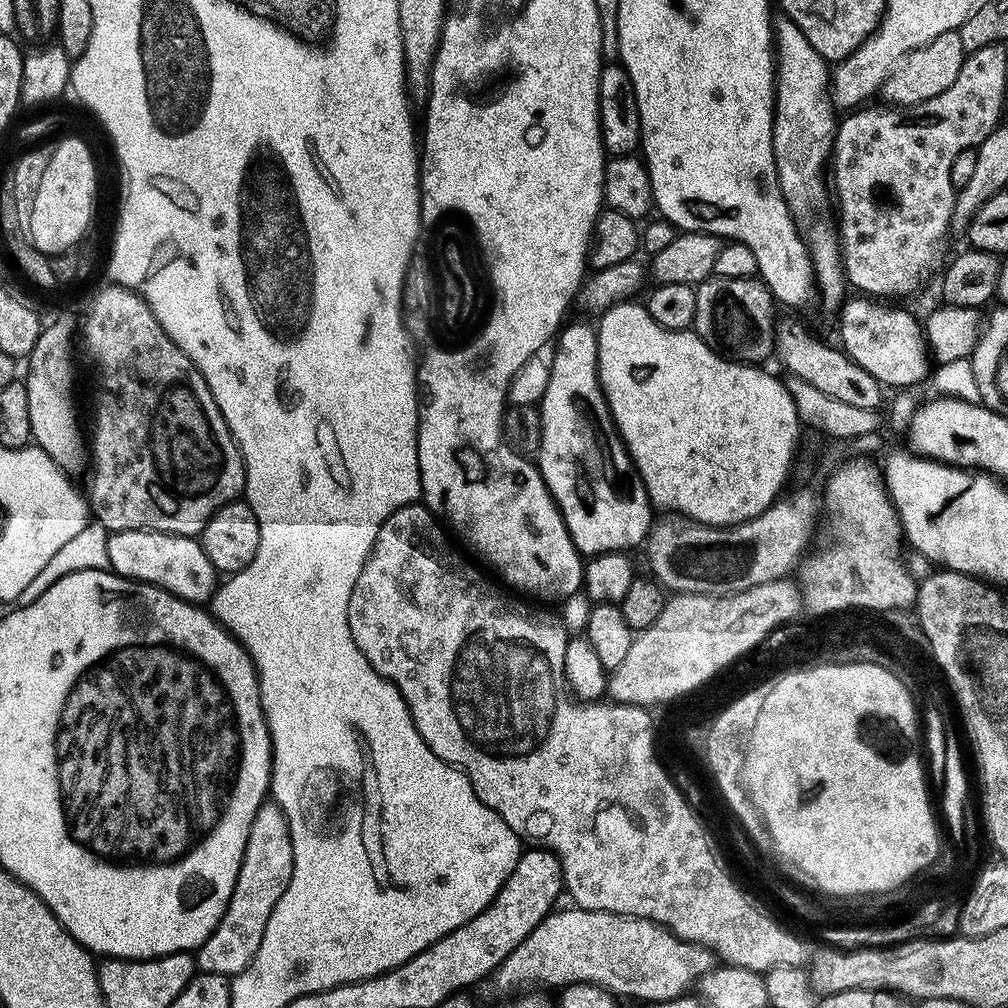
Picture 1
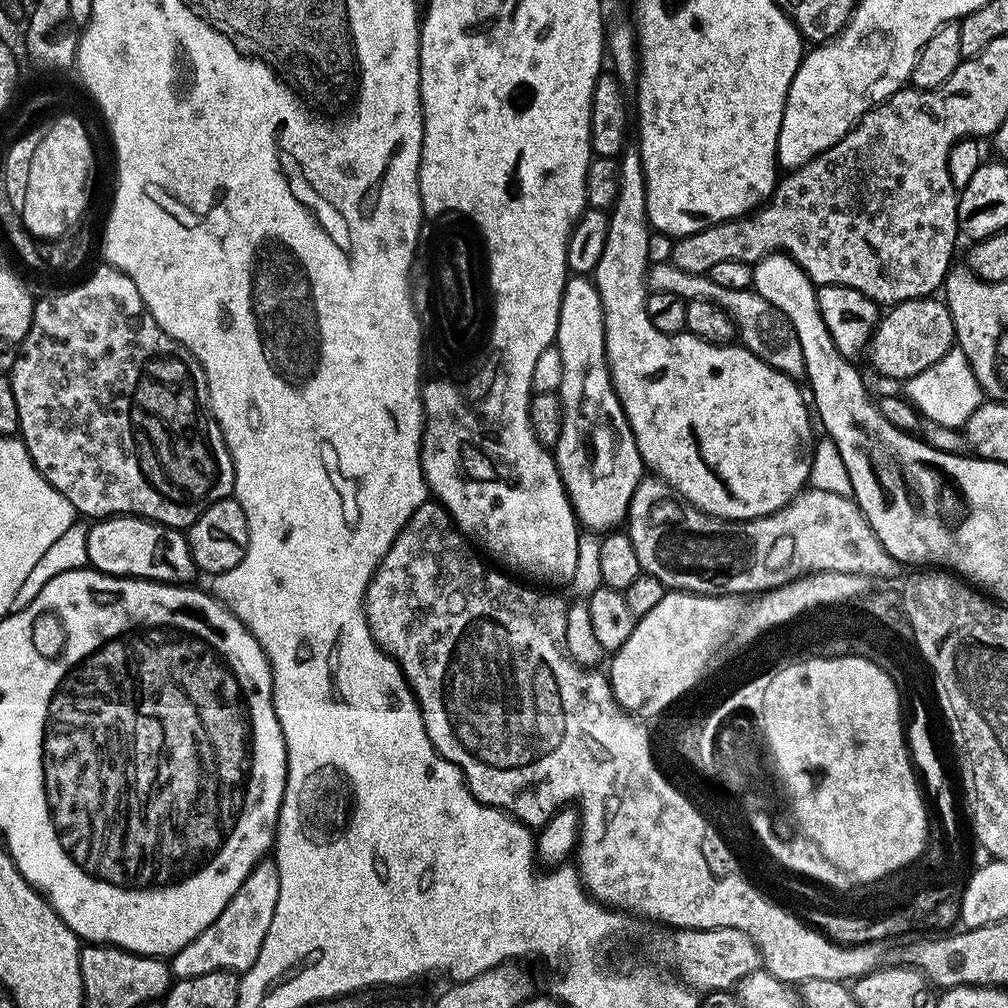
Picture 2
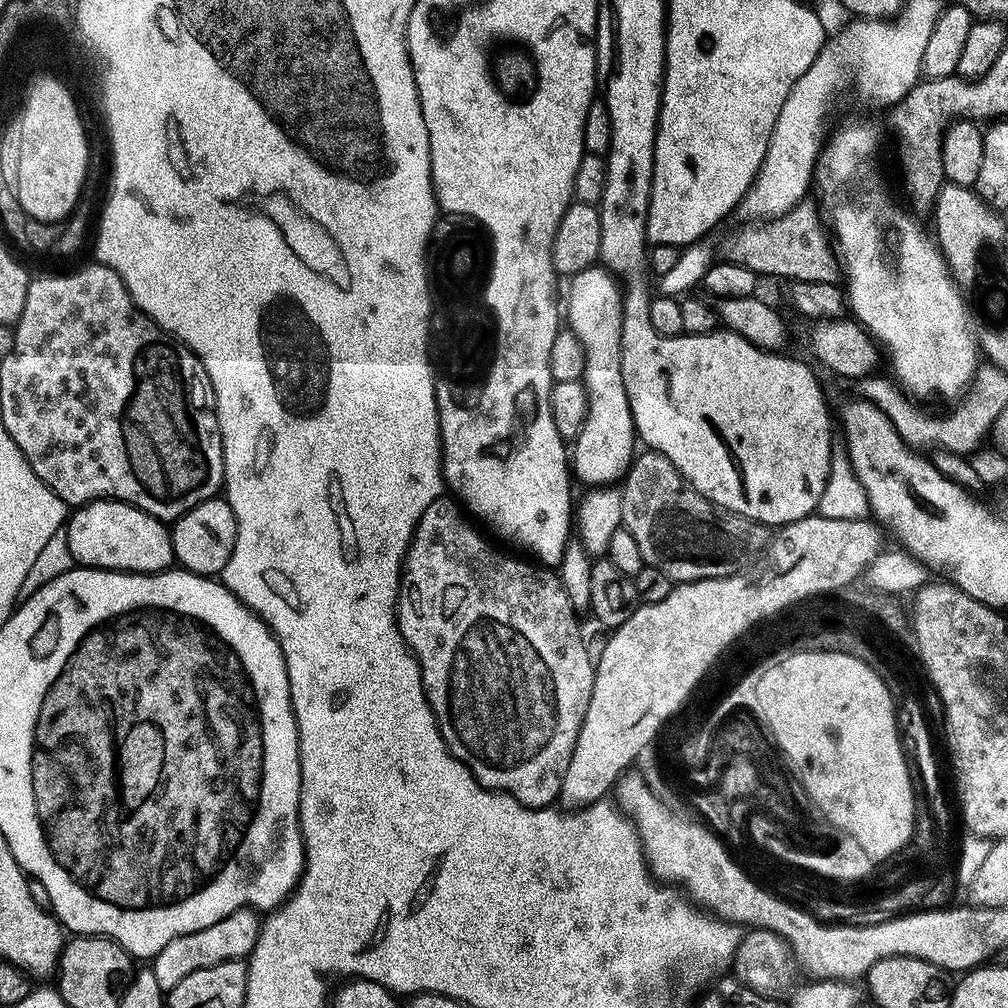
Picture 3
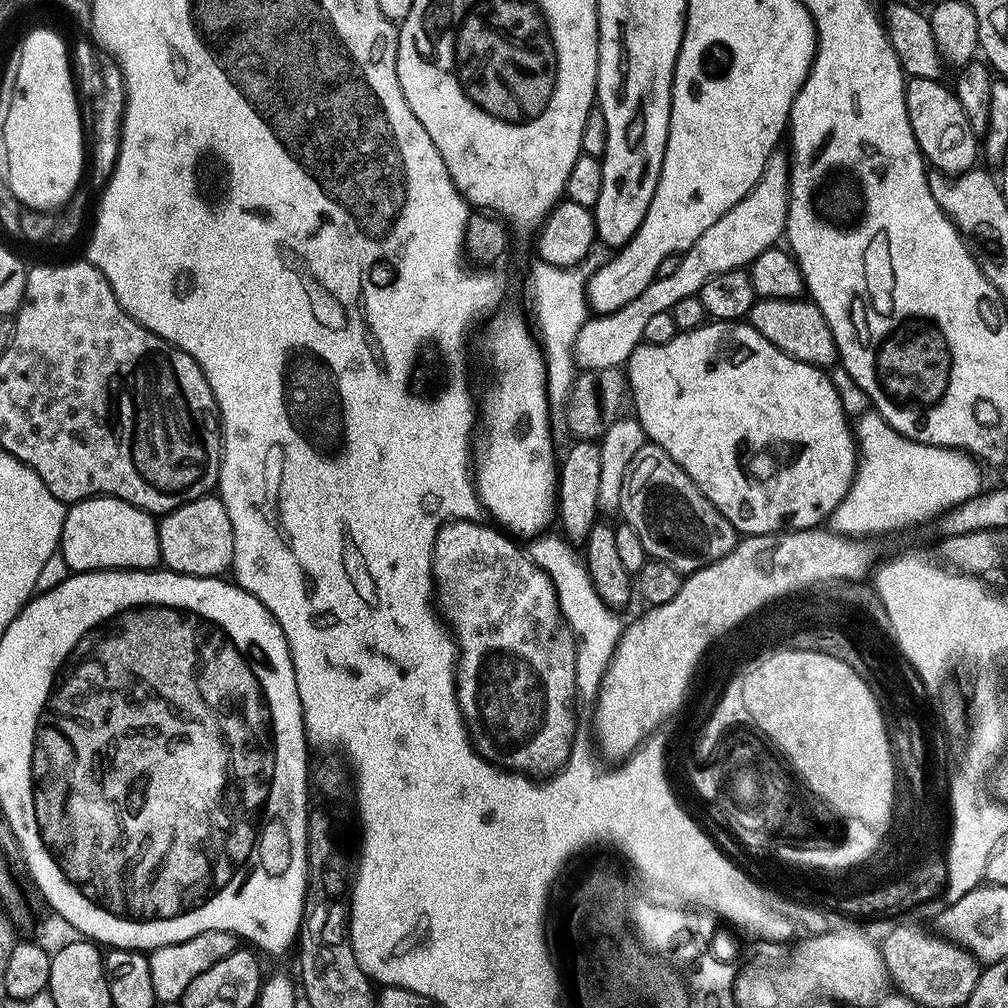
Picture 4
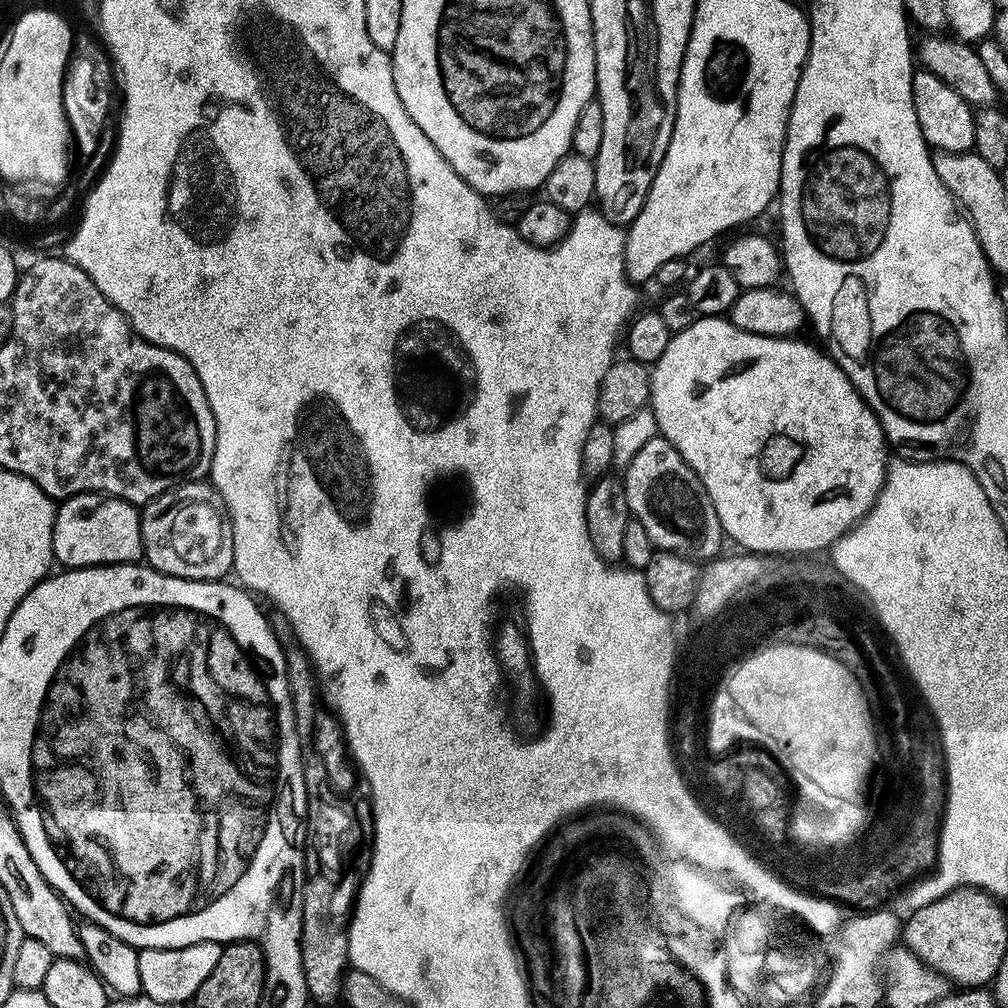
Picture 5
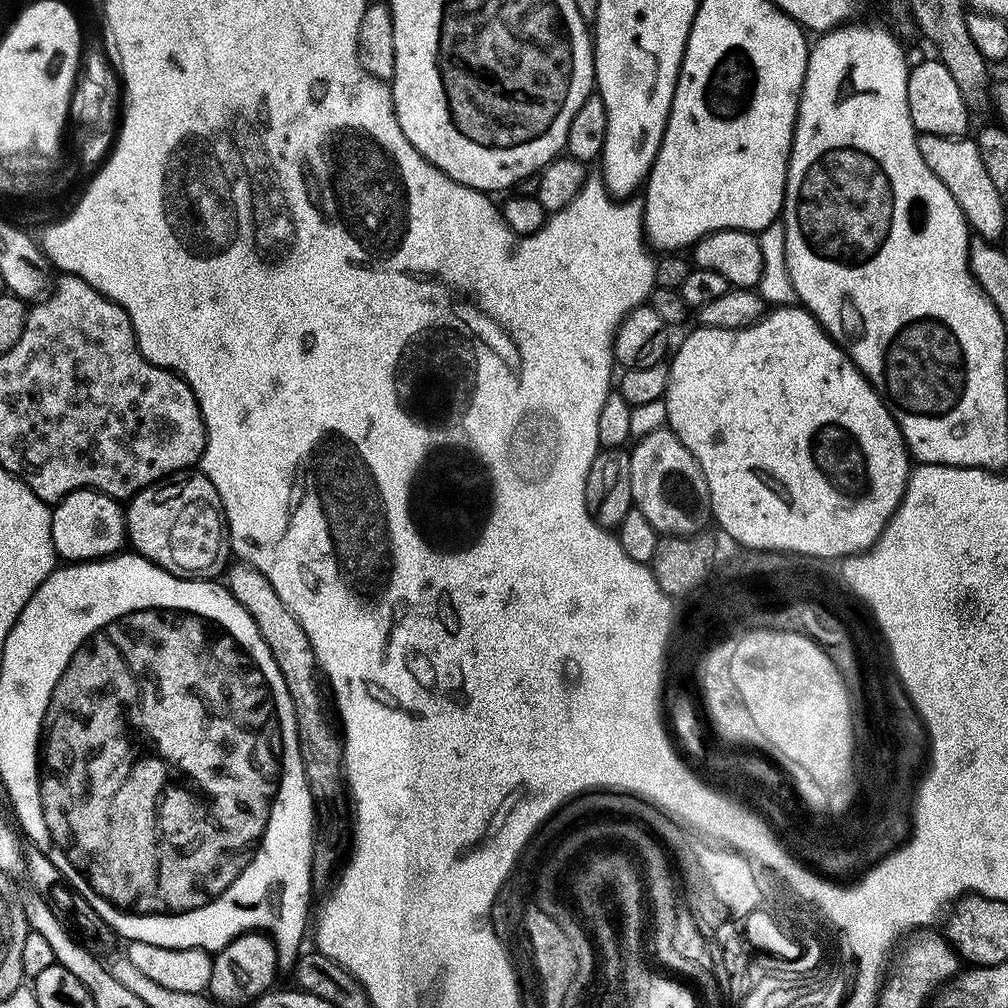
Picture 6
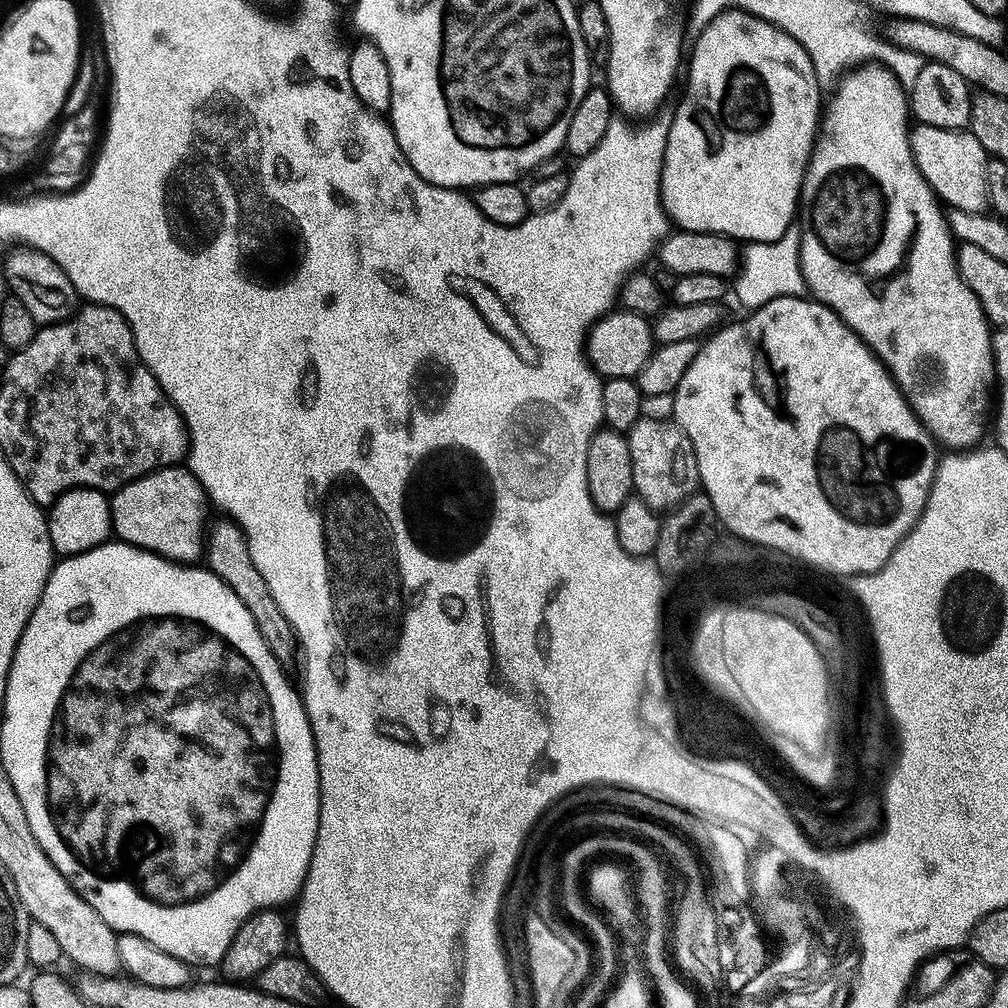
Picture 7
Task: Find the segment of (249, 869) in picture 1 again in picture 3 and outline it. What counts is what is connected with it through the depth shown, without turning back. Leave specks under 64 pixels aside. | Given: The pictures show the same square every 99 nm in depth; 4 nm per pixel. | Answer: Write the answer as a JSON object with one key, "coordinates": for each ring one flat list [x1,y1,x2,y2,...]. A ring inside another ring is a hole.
{"coordinates":[[240,908,226,918,214,922,214,926,206,926,206,930,179,936,162,946,159,954,150,960,154,978,158,978,158,986,167,994,171,988,178,986,178,982,182,982,182,978,186,978,186,974,194,974,194,970,206,970,206,966,218,966,222,962,244,960,251,956,262,927,261,917,256,916,259,915,253,909]]}

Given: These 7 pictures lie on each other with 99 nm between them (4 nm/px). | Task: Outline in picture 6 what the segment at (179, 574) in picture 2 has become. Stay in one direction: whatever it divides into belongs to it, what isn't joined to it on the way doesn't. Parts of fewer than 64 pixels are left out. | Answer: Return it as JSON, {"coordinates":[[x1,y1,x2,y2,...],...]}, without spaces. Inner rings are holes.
{"coordinates":[[83,488,52,508,52,537,56,555,64,562,87,562,115,556,126,544,125,509,111,496]]}

